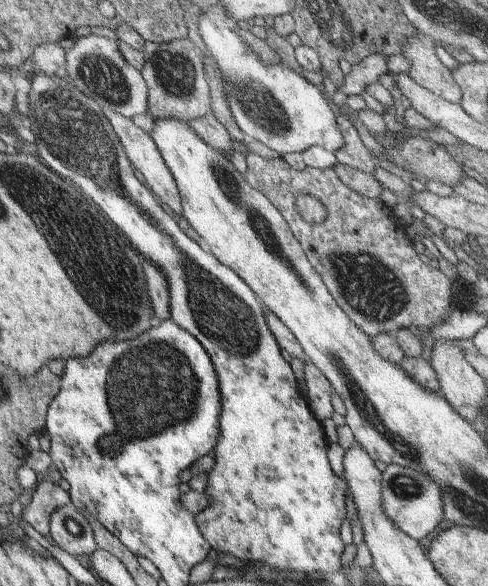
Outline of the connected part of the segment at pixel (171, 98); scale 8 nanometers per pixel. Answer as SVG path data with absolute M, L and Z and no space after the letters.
M189 38L169 43L145 42L143 55L145 65L141 76L148 89L148 112L153 121L160 117L172 117L189 123L195 118L212 114L211 92L204 70L203 54Z

